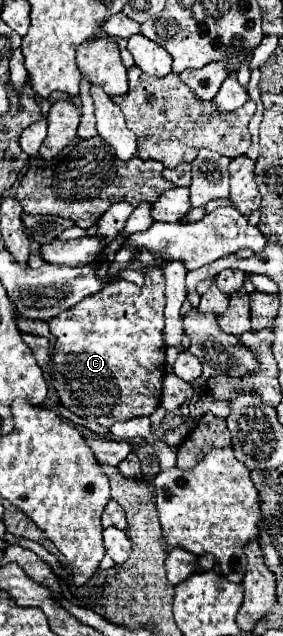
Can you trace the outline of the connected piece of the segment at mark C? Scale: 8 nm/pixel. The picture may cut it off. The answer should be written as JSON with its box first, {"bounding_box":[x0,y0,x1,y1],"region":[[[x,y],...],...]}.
{"bounding_box":[48,266,164,428],"region":[[[160,266],[146,268],[144,286],[122,278],[54,316],[48,326],[56,336],[52,384],[60,402],[104,428],[136,416],[150,416],[160,404],[164,372],[164,278]]]}

